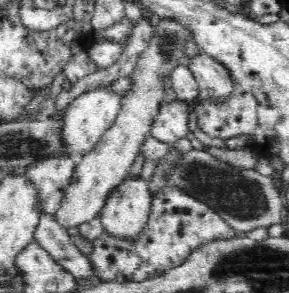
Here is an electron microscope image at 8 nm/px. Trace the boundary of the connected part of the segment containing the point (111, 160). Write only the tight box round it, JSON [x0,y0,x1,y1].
[55,17,195,228]

